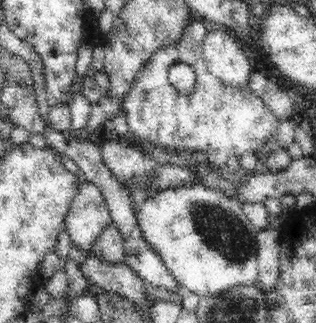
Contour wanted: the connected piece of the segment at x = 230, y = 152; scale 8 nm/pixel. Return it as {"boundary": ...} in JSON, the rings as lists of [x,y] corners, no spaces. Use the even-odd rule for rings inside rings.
{"boundary":[[[197,18],[188,24],[178,46],[170,46],[166,50],[156,52],[138,74],[132,90],[124,97],[121,110],[126,115],[126,125],[128,125],[130,136],[137,137],[141,142],[146,142],[156,148],[175,153],[184,151],[189,153],[193,151],[204,152],[210,156],[207,164],[210,166],[209,168],[220,168],[227,165],[227,159],[230,157],[240,158],[242,154],[246,153],[256,154],[265,142],[274,138],[278,124],[280,124],[280,118],[268,110],[264,101],[258,95],[253,94],[249,86],[240,88],[240,90],[227,88],[208,71],[202,55],[202,47],[208,32],[203,21]],[[180,63],[192,66],[196,74],[195,89],[190,94],[180,95],[169,82],[170,68]]]}

